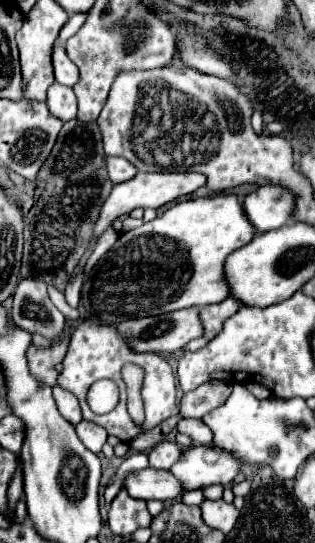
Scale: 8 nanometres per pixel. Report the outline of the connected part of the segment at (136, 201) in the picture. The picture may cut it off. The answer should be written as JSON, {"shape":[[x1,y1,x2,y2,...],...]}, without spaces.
{"shape":[[137,172,131,180,115,184,109,198,105,200,105,206,101,206,97,224,93,226,93,236,91,242,97,242,99,236,119,218,119,216,127,216,133,208,159,208,167,202,177,200,179,196,187,196,191,192,195,192,199,186,205,184,205,176,203,174,195,174,195,172,159,172,159,174,147,174,147,172]]}

